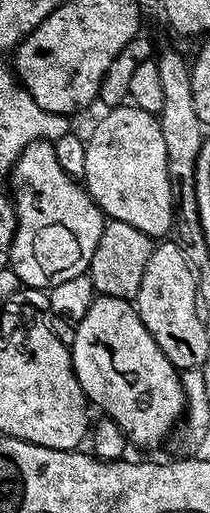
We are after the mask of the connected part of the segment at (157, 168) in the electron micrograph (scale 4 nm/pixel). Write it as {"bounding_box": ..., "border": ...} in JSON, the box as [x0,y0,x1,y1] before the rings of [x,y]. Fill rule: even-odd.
{"bounding_box":[82,105,171,237],"border":[[[134,105],[110,108],[95,123],[91,136],[85,142],[85,173],[82,182],[91,200],[99,206],[107,219],[125,221],[133,229],[152,237],[163,237],[171,231],[171,186],[165,161],[165,137],[161,137],[161,125],[156,116],[145,113],[145,109]]]}

